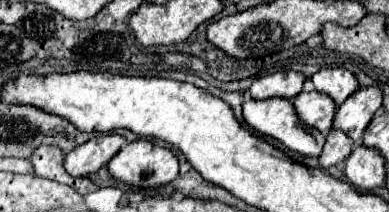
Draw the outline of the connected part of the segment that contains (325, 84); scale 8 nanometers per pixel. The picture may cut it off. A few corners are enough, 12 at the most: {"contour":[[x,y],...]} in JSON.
{"contour":[[324,67],[310,79],[342,105],[356,89],[356,75]]}

